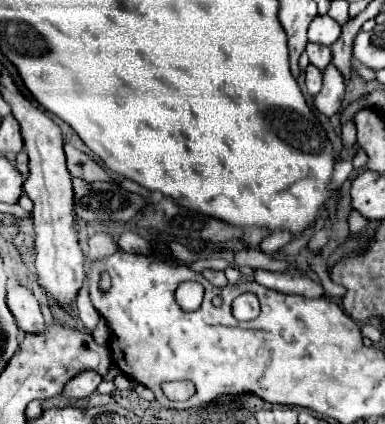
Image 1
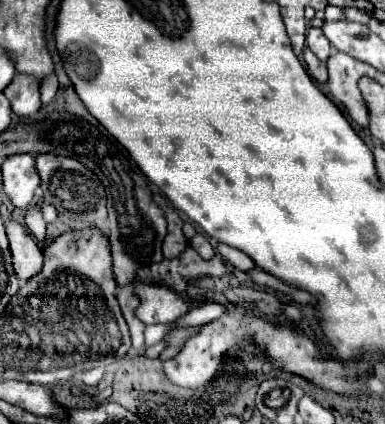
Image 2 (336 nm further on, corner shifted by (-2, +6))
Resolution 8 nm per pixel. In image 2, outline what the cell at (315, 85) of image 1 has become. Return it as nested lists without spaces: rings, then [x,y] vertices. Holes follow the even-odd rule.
[[[304,50],[304,62],[306,62],[306,66],[308,66],[308,74],[310,74],[316,82],[324,84],[324,82],[326,82],[326,78],[328,78],[326,64],[324,64],[324,62],[320,62],[320,60],[310,52],[310,50]]]

